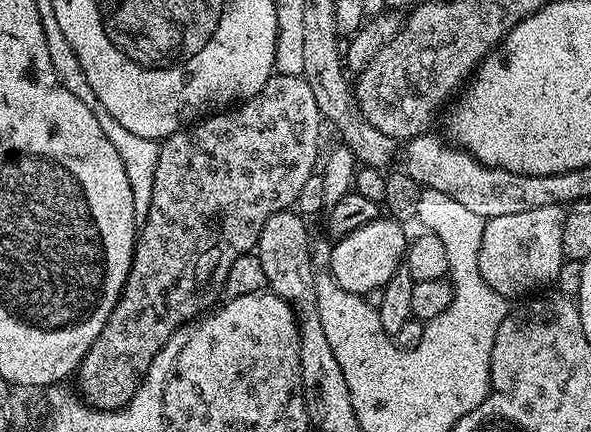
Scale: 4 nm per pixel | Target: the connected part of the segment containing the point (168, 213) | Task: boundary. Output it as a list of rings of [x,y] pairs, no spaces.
[[[275,73],[266,82],[264,89],[260,89],[260,93],[256,93],[248,100],[239,102],[233,109],[211,114],[209,117],[203,118],[201,121],[161,140],[160,161],[156,161],[156,181],[152,185],[152,205],[148,205],[148,217],[141,220],[140,230],[137,232],[134,244],[134,260],[130,262],[130,272],[126,278],[126,284],[122,287],[122,295],[116,301],[104,329],[100,329],[100,337],[96,337],[96,341],[88,349],[88,353],[82,359],[76,372],[79,391],[77,394],[80,396],[81,402],[85,403],[87,407],[94,408],[95,411],[118,411],[132,401],[132,397],[148,373],[156,353],[160,353],[160,349],[164,349],[168,337],[172,337],[172,333],[181,331],[190,325],[186,323],[192,322],[191,324],[193,324],[195,320],[205,316],[215,306],[214,298],[217,297],[218,291],[220,295],[220,284],[225,280],[226,274],[230,272],[231,265],[241,255],[249,255],[257,248],[260,233],[270,217],[281,211],[289,211],[297,204],[300,189],[304,189],[306,182],[316,174],[316,168],[320,163],[318,138],[322,135],[322,127],[324,128],[324,120],[316,105],[316,96],[312,93],[312,85],[308,85],[308,81],[301,75]]]

